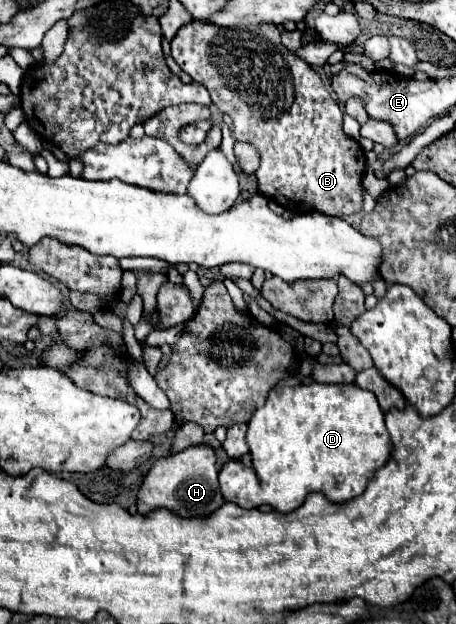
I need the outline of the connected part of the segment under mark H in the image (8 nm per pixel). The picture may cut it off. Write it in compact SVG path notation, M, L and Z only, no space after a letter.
M196 444L182 452L160 458L152 464L138 490L138 512L148 514L154 508L168 508L178 516L206 516L220 508L224 498L218 488L216 454L210 444Z

